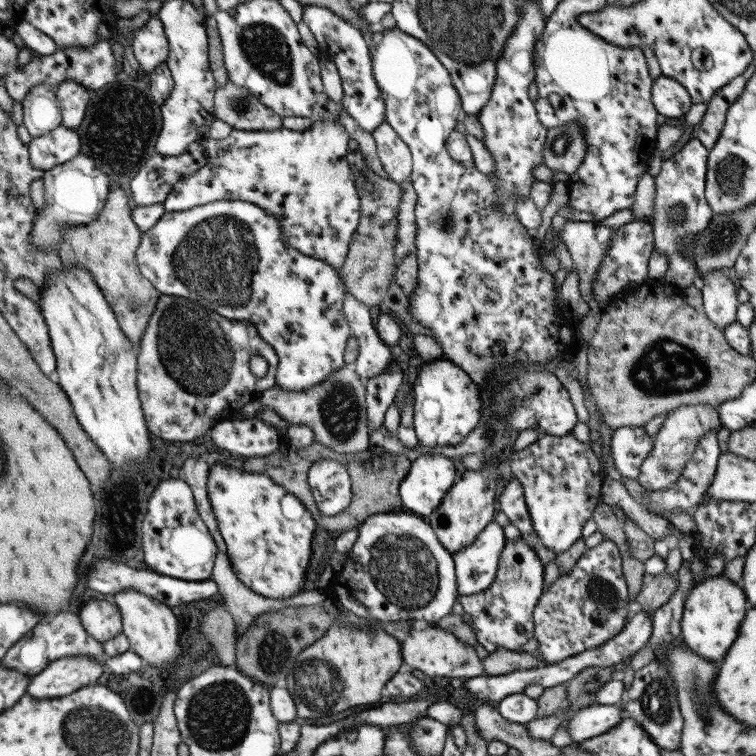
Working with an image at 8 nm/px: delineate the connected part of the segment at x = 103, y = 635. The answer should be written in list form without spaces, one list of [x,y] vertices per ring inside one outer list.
[[[90,598],[82,605],[79,620],[84,631],[100,643],[123,633],[118,607],[103,598]]]

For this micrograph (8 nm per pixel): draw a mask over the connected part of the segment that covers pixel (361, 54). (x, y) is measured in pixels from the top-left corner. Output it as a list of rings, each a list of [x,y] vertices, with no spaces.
[[[304,5],[302,21],[308,25],[316,37],[318,49],[323,52],[323,55],[329,56],[338,68],[344,93],[341,100],[343,110],[357,122],[362,130],[372,133],[377,126],[386,120],[385,100],[378,89],[378,84],[374,81],[368,41],[363,38],[360,30],[342,20],[340,16],[336,16],[326,7]]]

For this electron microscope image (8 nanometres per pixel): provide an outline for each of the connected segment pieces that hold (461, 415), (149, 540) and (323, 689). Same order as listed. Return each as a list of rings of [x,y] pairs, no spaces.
[[[441,357],[425,362],[415,381],[413,427],[423,445],[429,447],[454,446],[480,422],[483,390],[452,361]]]
[[[181,478],[166,479],[154,490],[142,524],[144,562],[155,573],[200,582],[211,578],[217,552],[213,536],[198,515],[192,488]]]
[[[334,624],[324,636],[307,646],[296,657],[295,666],[287,675],[287,689],[296,702],[297,716],[300,718],[324,718],[344,712],[352,706],[368,707],[380,703],[384,685],[398,671],[404,670],[401,643],[396,637],[380,629],[348,628]]]

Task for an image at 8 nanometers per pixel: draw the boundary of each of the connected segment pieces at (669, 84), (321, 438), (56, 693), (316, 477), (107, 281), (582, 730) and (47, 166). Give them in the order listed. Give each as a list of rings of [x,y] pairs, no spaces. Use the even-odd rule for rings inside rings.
[[[666,76],[653,81],[651,95],[656,110],[668,118],[685,116],[693,105],[690,93],[682,84]]]
[[[352,365],[334,371],[329,379],[301,391],[289,391],[280,385],[265,390],[256,400],[245,404],[238,416],[242,420],[256,417],[259,410],[273,408],[288,425],[309,426],[314,439],[330,450],[340,454],[364,452],[369,448],[369,428],[367,425],[368,407],[365,382],[359,379]]]
[[[92,657],[59,658],[31,677],[27,694],[37,699],[68,696],[79,688],[94,684],[104,674],[104,667],[105,664]]]
[[[316,461],[309,468],[307,479],[317,508],[322,514],[336,516],[349,508],[354,498],[352,476],[340,461]]]
[[[111,184],[106,204],[99,212],[98,218],[80,226],[69,226],[63,232],[63,239],[59,246],[59,255],[64,267],[84,267],[94,277],[98,290],[105,294],[106,300],[116,313],[118,324],[122,332],[138,346],[150,317],[156,308],[159,296],[154,286],[141,273],[137,263],[136,253],[141,243],[142,231],[136,226],[133,211],[128,206],[128,195],[118,184]]]
[[[590,705],[579,710],[569,722],[567,731],[575,743],[608,733],[624,720],[624,712],[616,705]]]
[[[61,124],[44,136],[33,137],[27,146],[32,166],[46,172],[77,156],[80,153],[80,138],[77,129]]]

